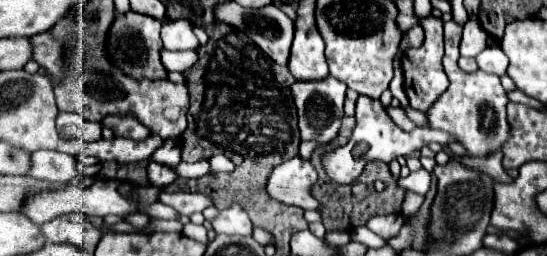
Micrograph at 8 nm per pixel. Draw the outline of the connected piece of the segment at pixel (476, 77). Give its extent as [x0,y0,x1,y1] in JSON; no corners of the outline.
[428,20,508,156]

